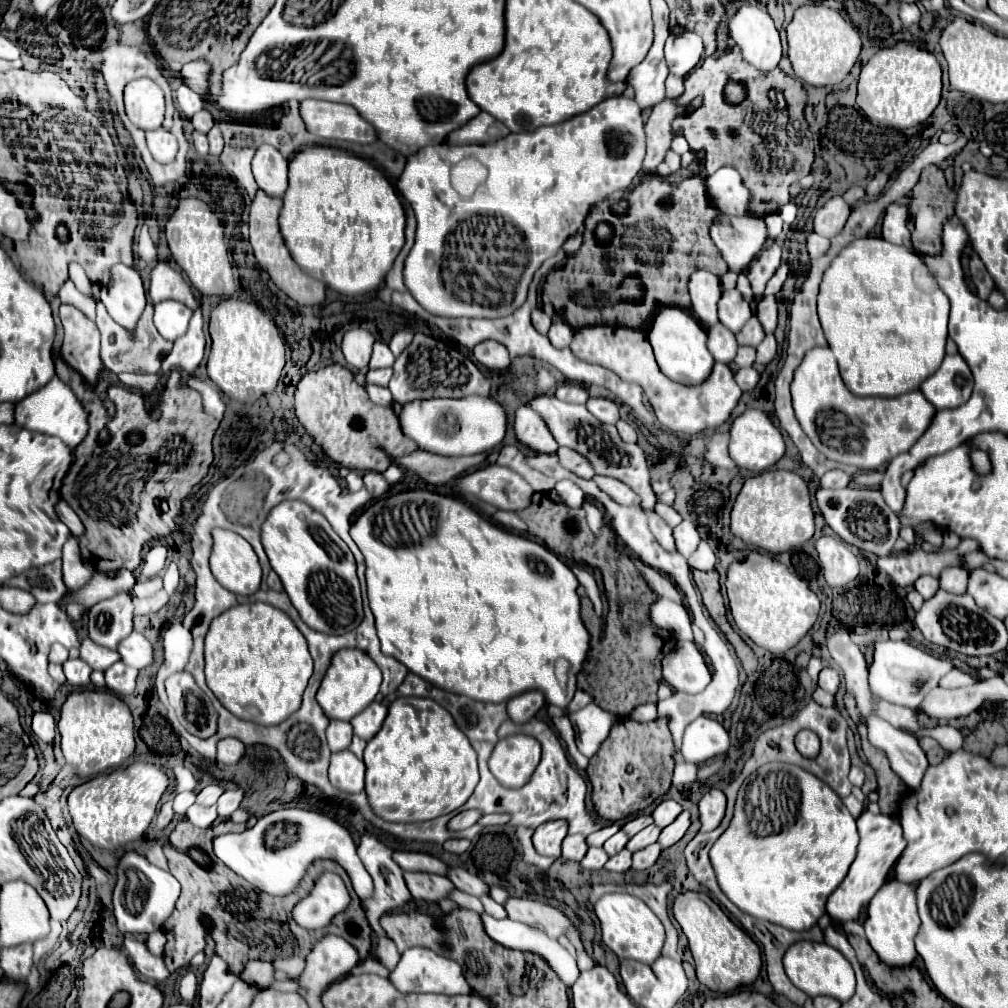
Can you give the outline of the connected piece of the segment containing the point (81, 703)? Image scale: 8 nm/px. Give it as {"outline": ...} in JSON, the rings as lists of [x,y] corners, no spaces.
{"outline":[[[73,691],[61,707],[57,727],[61,733],[65,761],[77,769],[79,777],[95,777],[105,773],[127,761],[135,751],[133,715],[129,707],[109,691]]]}

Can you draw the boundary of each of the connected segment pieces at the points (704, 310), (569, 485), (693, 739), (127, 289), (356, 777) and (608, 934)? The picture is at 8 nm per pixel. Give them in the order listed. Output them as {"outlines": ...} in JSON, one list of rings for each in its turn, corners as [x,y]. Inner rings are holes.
{"outlines":[[[[695,271],[689,281],[689,293],[693,301],[693,315],[705,325],[717,325],[717,303],[721,299],[721,281],[709,271]]],[[[559,481],[555,489],[557,489],[561,501],[566,505],[581,507],[585,501],[585,493],[573,481]]],[[[697,717],[685,729],[685,763],[699,765],[717,755],[727,753],[731,747],[727,729],[711,719],[711,717]]],[[[115,265],[111,281],[101,289],[101,301],[119,325],[133,329],[147,303],[139,273],[133,267]]],[[[339,751],[331,755],[329,781],[333,787],[345,793],[359,793],[365,787],[365,765],[351,751]]],[[[611,893],[603,895],[595,903],[595,915],[601,923],[603,943],[619,957],[619,959],[633,959],[645,965],[653,965],[653,961],[661,955],[665,943],[665,929],[657,915],[639,899],[627,893]]]]}

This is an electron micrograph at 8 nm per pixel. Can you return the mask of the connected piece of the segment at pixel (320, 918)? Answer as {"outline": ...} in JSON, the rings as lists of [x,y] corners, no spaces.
{"outline":[[[325,873],[317,881],[313,895],[305,897],[293,909],[293,919],[305,929],[323,929],[349,905],[345,883],[335,873]]]}

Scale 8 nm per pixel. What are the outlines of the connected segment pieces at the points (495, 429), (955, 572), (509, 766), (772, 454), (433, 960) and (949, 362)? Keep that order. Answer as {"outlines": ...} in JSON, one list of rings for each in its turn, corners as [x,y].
{"outlines":[[[[461,397],[461,399],[425,399],[401,405],[401,429],[423,451],[459,457],[485,453],[497,447],[507,433],[505,407],[495,397]]],[[[949,567],[941,573],[939,581],[941,581],[941,589],[955,593],[955,595],[961,595],[961,593],[967,593],[969,571],[965,567]]],[[[511,735],[501,739],[491,757],[489,769],[495,779],[509,789],[523,787],[541,759],[541,745],[529,735]]],[[[747,409],[743,415],[739,415],[733,425],[731,425],[731,443],[729,443],[729,453],[737,467],[753,471],[753,473],[763,473],[771,469],[783,455],[785,455],[785,437],[781,429],[771,421],[771,417],[759,409]]],[[[411,947],[401,955],[401,961],[391,971],[389,981],[397,987],[399,993],[441,993],[441,995],[467,995],[471,993],[471,987],[467,985],[463,977],[463,969],[453,963],[451,959],[441,957],[429,949],[423,947]]],[[[945,355],[937,373],[921,383],[921,393],[937,409],[953,409],[963,405],[973,391],[973,373],[965,359],[957,355]]]]}

